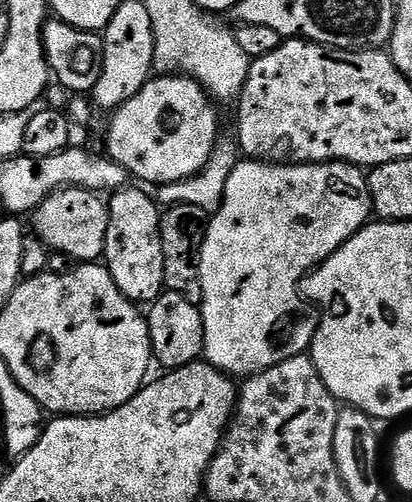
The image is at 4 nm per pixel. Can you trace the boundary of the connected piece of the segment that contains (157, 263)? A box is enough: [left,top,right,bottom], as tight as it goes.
[103,184,165,304]

